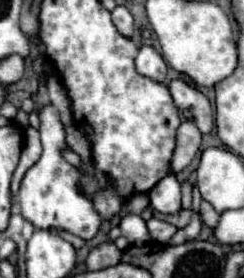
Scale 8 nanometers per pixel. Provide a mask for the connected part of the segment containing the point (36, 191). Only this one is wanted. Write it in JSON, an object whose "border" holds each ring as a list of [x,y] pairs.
{"border":[[[47,104],[39,110],[41,118],[41,144],[43,144],[43,154],[41,158],[27,170],[25,178],[21,180],[19,188],[19,206],[21,206],[21,216],[29,220],[35,228],[41,230],[65,230],[71,232],[83,240],[95,238],[99,232],[101,216],[93,206],[93,200],[83,194],[79,186],[79,172],[73,168],[65,158],[63,152],[69,148],[67,146],[67,132],[65,126],[61,124],[59,110],[53,104]]]}

